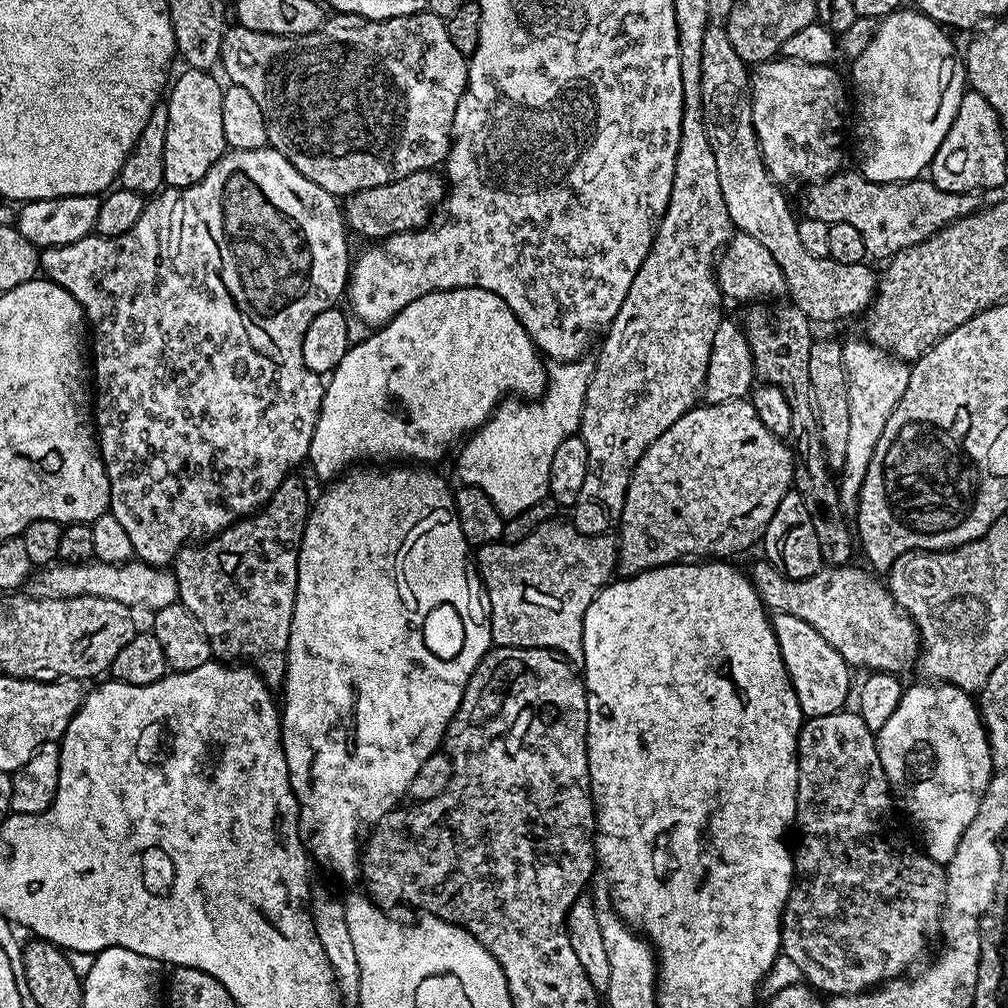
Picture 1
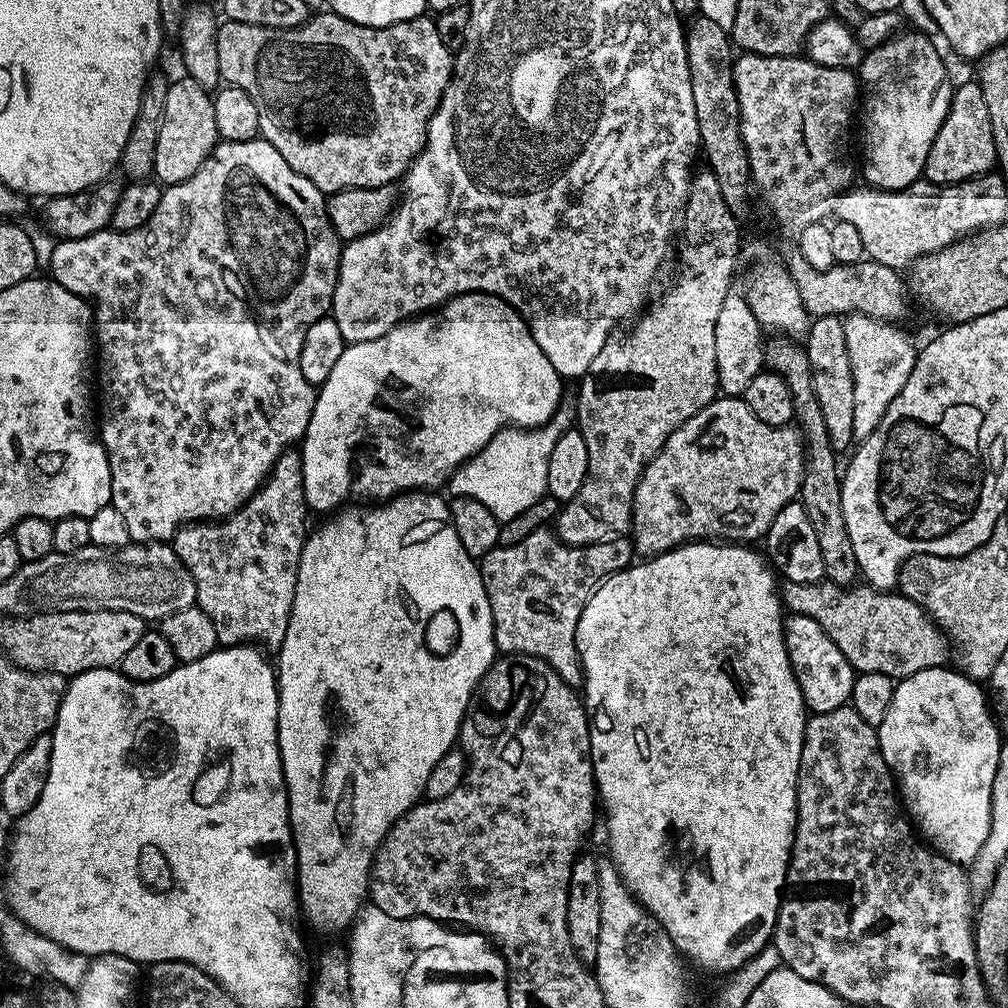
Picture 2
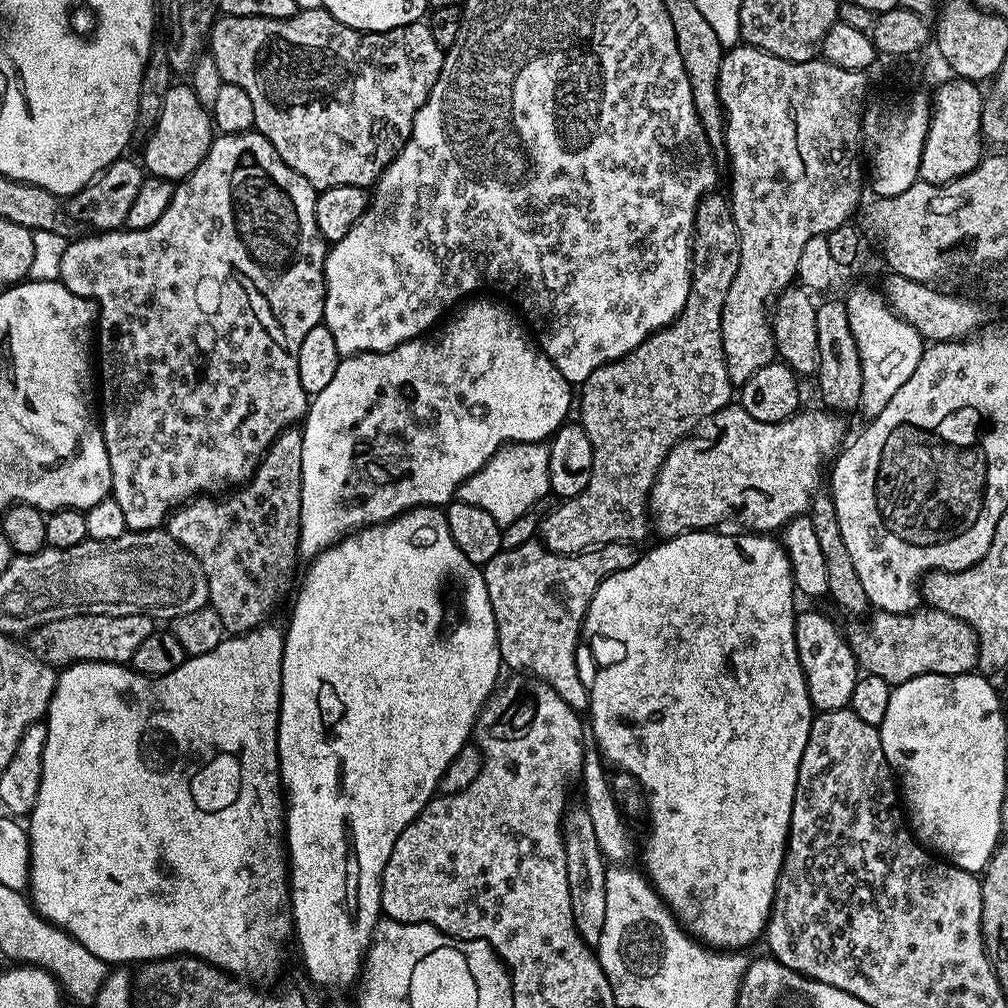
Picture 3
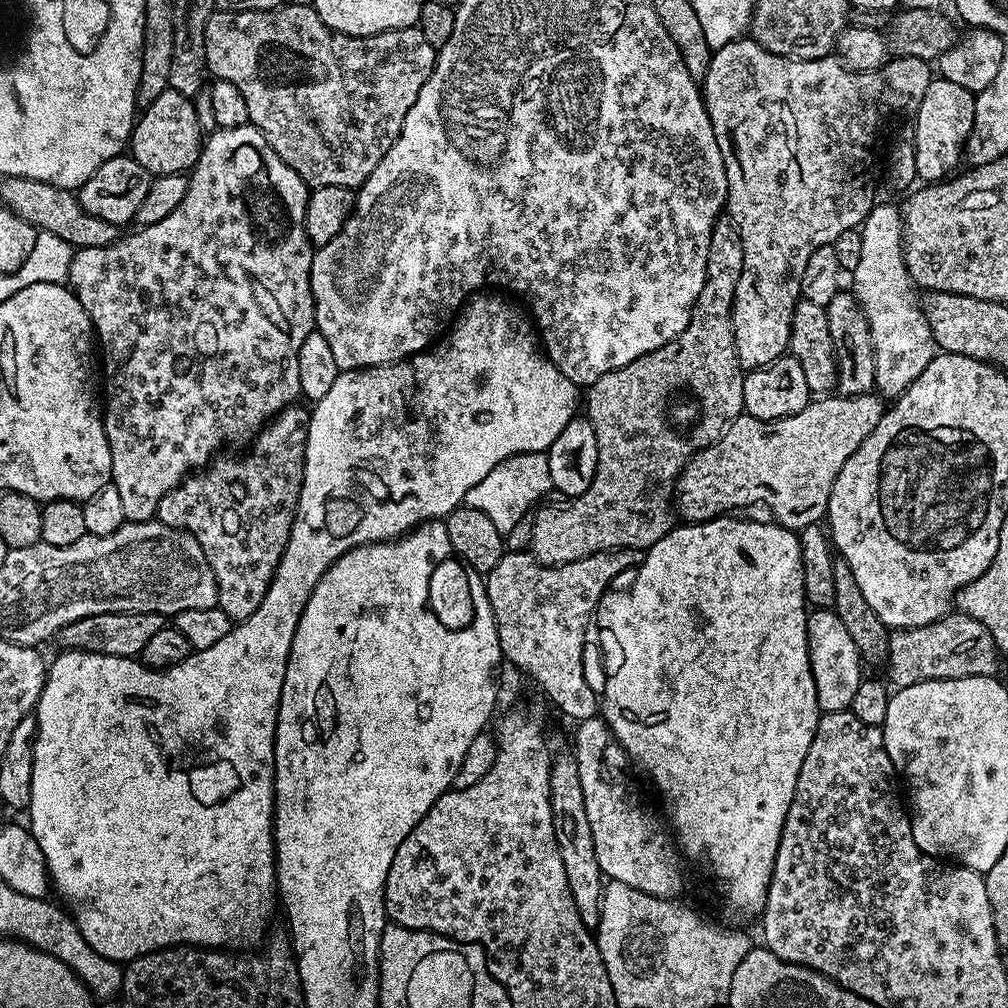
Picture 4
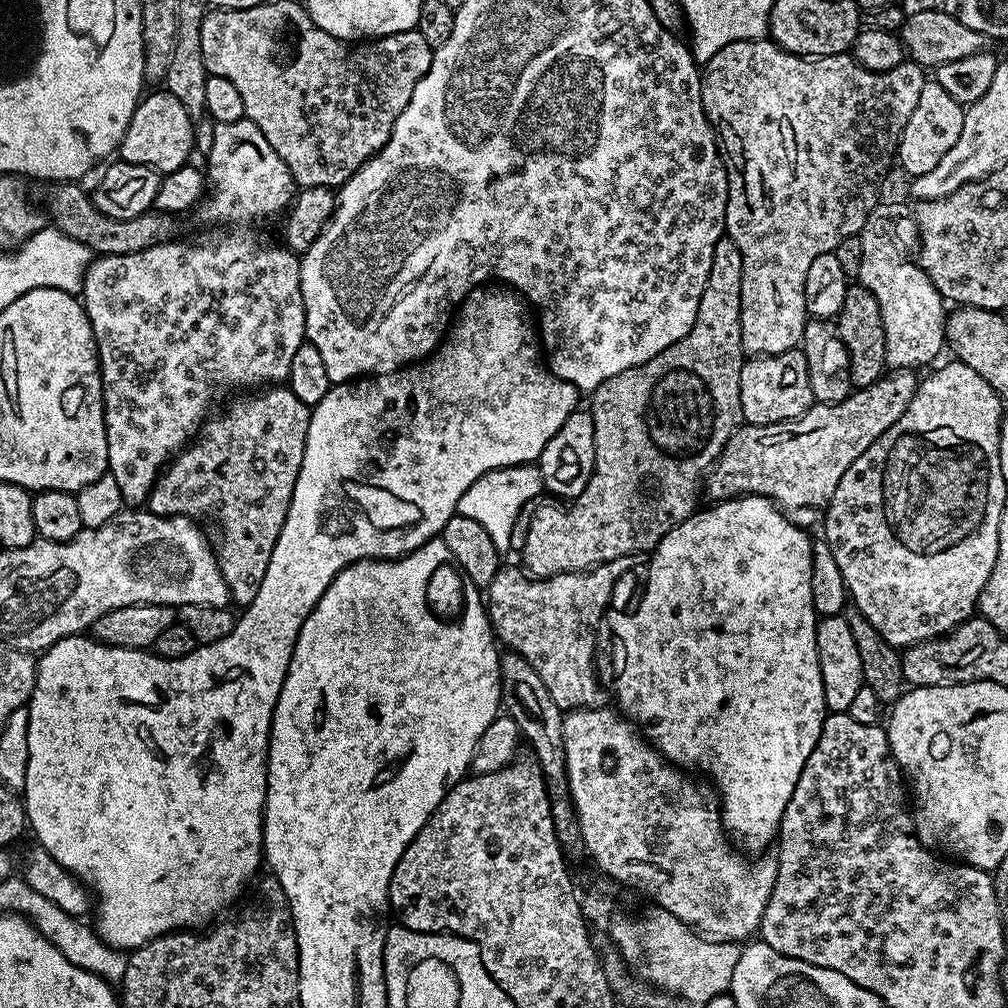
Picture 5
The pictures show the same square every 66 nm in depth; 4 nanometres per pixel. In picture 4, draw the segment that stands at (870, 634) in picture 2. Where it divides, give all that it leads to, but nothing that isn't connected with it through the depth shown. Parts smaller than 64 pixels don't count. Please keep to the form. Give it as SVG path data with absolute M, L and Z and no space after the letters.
M952 610L933 624L917 628L898 628L889 635L887 679L893 689L898 689L927 680L990 676L997 671L996 659L996 643L990 630L986 630L986 626L982 626L982 622L973 616Z

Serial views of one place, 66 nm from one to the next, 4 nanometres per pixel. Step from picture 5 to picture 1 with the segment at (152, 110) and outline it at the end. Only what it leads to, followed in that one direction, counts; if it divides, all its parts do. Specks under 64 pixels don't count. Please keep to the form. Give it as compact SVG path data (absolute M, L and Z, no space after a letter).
M185 67L180 77L173 79L166 96L166 154L164 155L164 182L170 188L194 186L224 157L228 148L222 131L222 94L224 88L211 71Z

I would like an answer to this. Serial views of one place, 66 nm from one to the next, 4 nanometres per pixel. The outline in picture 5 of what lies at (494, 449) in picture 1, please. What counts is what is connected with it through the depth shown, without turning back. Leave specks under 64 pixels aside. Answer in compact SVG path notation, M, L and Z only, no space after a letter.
M535 463L515 464L509 468L496 468L487 472L462 498L456 507L457 513L466 518L474 518L474 522L486 526L486 532L494 541L494 546L500 553L507 553L510 549L510 534L514 522L518 522L518 514L522 514L529 507L527 504L535 498L539 492L545 491L544 479L539 467Z

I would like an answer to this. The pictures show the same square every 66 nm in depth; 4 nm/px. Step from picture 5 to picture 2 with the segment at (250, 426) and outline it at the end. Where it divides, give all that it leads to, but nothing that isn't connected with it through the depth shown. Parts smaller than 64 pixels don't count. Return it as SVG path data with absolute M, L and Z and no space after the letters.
M289 450L281 454L278 462L272 467L271 476L264 481L262 487L238 511L232 512L222 520L186 524L183 528L179 528L176 531L176 535L170 541L172 549L178 554L180 561L188 567L190 574L194 578L196 604L206 614L206 618L210 618L210 622L214 622L214 634L216 635L217 645L231 646L234 644L250 644L253 646L263 646L265 649L280 649L282 642L286 638L286 626L290 622L290 614L294 606L294 594L296 593L296 583L298 582L298 566L302 558L304 541L308 539L308 533L310 531L308 516L310 517L310 509L306 502L306 490L304 489L304 463L300 460L299 451Z

